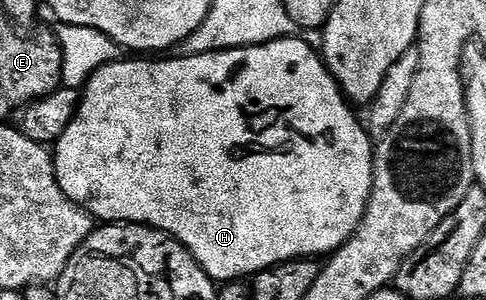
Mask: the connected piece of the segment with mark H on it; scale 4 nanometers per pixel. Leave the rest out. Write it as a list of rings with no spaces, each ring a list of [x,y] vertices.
[[[288,38],[286,40],[274,40],[268,44],[255,44],[252,48],[230,48],[224,52],[206,52],[200,56],[176,55],[175,60],[163,60],[167,58],[131,58],[126,60],[120,58],[111,61],[110,64],[101,66],[94,72],[91,79],[87,81],[81,92],[79,109],[73,118],[71,125],[61,134],[59,143],[54,145],[53,159],[55,162],[55,177],[63,194],[71,199],[71,203],[83,209],[92,218],[99,222],[122,222],[124,224],[148,224],[151,228],[156,228],[166,232],[174,240],[180,240],[188,250],[191,257],[203,267],[216,282],[239,282],[248,276],[254,278],[266,268],[276,268],[279,264],[284,264],[290,260],[301,260],[304,258],[323,258],[328,254],[334,254],[345,242],[355,234],[361,218],[367,212],[367,203],[371,197],[371,187],[373,186],[373,170],[375,169],[375,150],[372,137],[368,129],[359,125],[359,120],[355,117],[356,109],[352,107],[339,84],[327,71],[326,64],[323,63],[320,53],[303,38]]]

